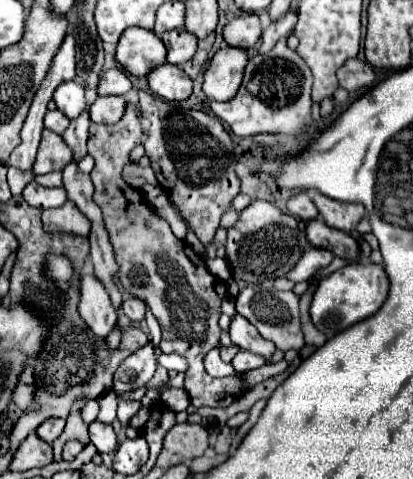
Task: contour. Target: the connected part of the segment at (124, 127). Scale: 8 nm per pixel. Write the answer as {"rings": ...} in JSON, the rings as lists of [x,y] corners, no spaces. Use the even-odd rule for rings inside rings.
{"rings":[[[132,106],[126,108],[126,114],[118,124],[90,124],[88,154],[96,160],[94,170],[90,172],[94,182],[94,202],[104,214],[104,224],[114,246],[116,262],[120,266],[120,282],[126,290],[144,300],[160,322],[160,350],[182,354],[188,360],[190,368],[186,372],[184,388],[190,394],[192,406],[230,406],[244,394],[242,380],[237,375],[223,380],[210,378],[202,366],[202,358],[208,354],[208,350],[218,346],[220,338],[218,318],[222,296],[218,294],[218,278],[210,276],[204,264],[198,264],[202,258],[198,258],[186,242],[180,242],[172,234],[166,220],[150,212],[150,206],[144,202],[138,190],[130,188],[122,180],[122,168],[130,164],[128,154],[134,146],[140,144],[140,140],[142,126]]]}

